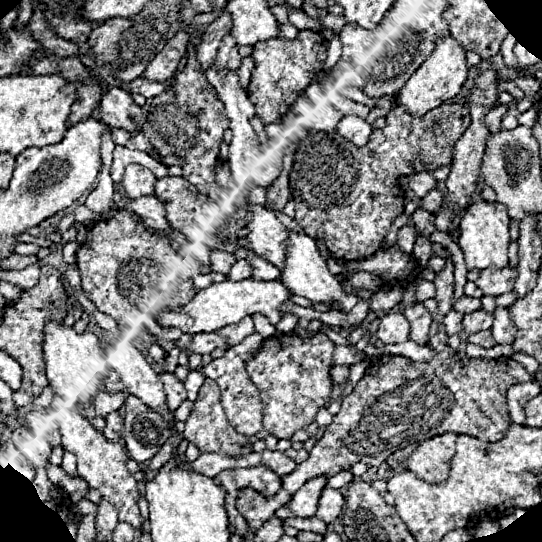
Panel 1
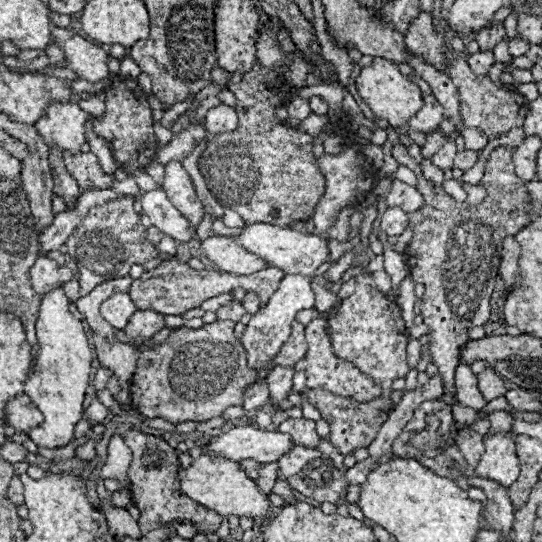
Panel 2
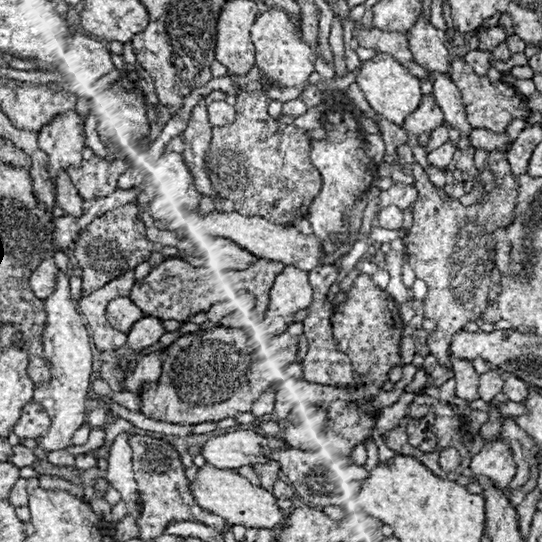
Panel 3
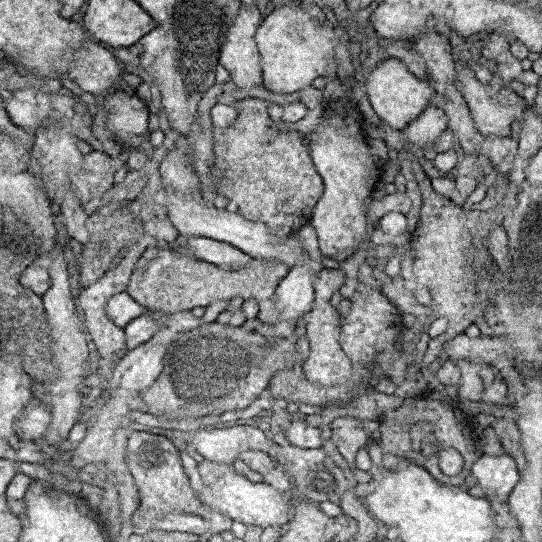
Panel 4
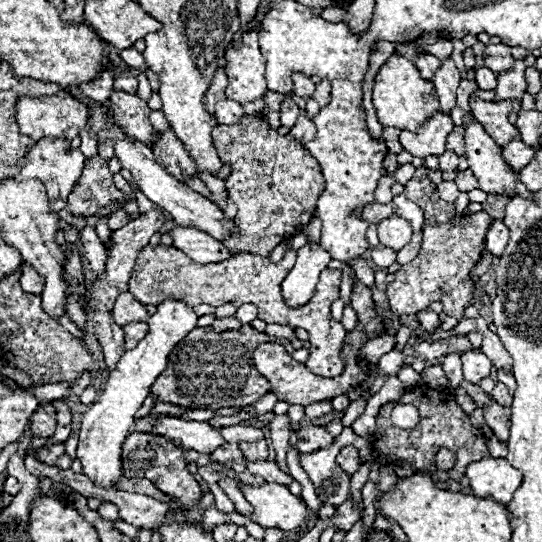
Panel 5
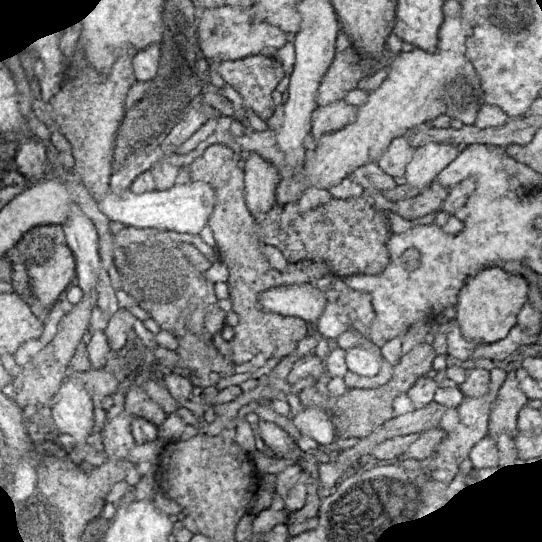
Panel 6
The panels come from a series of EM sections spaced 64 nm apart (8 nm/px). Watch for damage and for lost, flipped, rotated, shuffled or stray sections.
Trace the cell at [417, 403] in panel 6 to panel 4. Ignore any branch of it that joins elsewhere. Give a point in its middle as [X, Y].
[445, 188]

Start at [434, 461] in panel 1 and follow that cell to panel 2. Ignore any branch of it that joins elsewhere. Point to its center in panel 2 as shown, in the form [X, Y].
[509, 268]

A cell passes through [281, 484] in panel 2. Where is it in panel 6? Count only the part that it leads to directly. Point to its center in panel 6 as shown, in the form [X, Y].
[97, 346]

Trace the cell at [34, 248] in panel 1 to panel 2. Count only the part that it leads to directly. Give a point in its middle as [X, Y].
[87, 452]

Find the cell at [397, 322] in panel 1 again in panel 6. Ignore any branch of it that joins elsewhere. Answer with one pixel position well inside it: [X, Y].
[361, 363]

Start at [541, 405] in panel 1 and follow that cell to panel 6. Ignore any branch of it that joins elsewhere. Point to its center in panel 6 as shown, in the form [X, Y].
[484, 455]

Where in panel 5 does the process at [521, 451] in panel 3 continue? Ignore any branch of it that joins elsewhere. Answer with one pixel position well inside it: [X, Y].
[498, 418]

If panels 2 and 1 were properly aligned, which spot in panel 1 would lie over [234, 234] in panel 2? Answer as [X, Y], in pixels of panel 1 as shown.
[278, 216]

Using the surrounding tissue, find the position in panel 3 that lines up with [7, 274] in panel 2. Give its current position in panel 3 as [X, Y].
[10, 279]

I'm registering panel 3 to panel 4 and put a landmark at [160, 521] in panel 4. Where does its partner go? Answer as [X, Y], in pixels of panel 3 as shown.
[163, 526]

